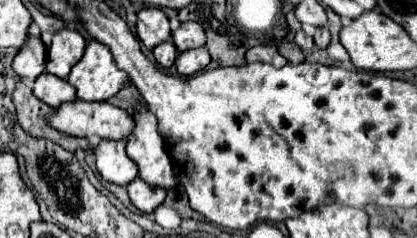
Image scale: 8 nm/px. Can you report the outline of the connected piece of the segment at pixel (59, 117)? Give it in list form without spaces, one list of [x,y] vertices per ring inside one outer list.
[[[73,100],[61,104],[47,118],[51,128],[69,136],[97,136],[107,140],[127,138],[133,130],[131,114],[109,102],[85,102]]]

